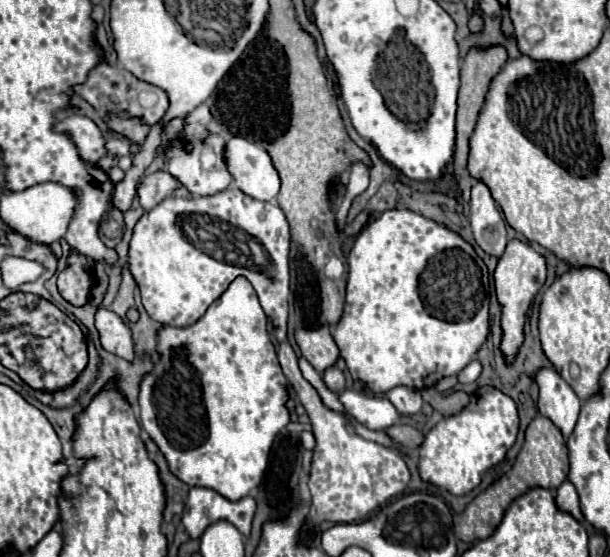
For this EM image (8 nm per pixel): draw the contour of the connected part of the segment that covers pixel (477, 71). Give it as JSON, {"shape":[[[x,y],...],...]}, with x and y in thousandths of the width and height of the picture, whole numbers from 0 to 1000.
{"shape":[[[807,84],[800,92],[774,88],[757,113],[757,145],[754,145],[754,163],[751,163],[751,203],[748,203],[748,260],[744,260],[744,289],[741,289],[744,314],[751,314],[764,303],[767,271],[770,271],[770,264],[767,264],[770,242],[780,228],[780,214],[784,214],[784,203],[793,189],[793,174],[797,174],[797,163],[803,156],[803,145],[816,135],[816,127],[826,113],[830,113],[826,84]]]}

